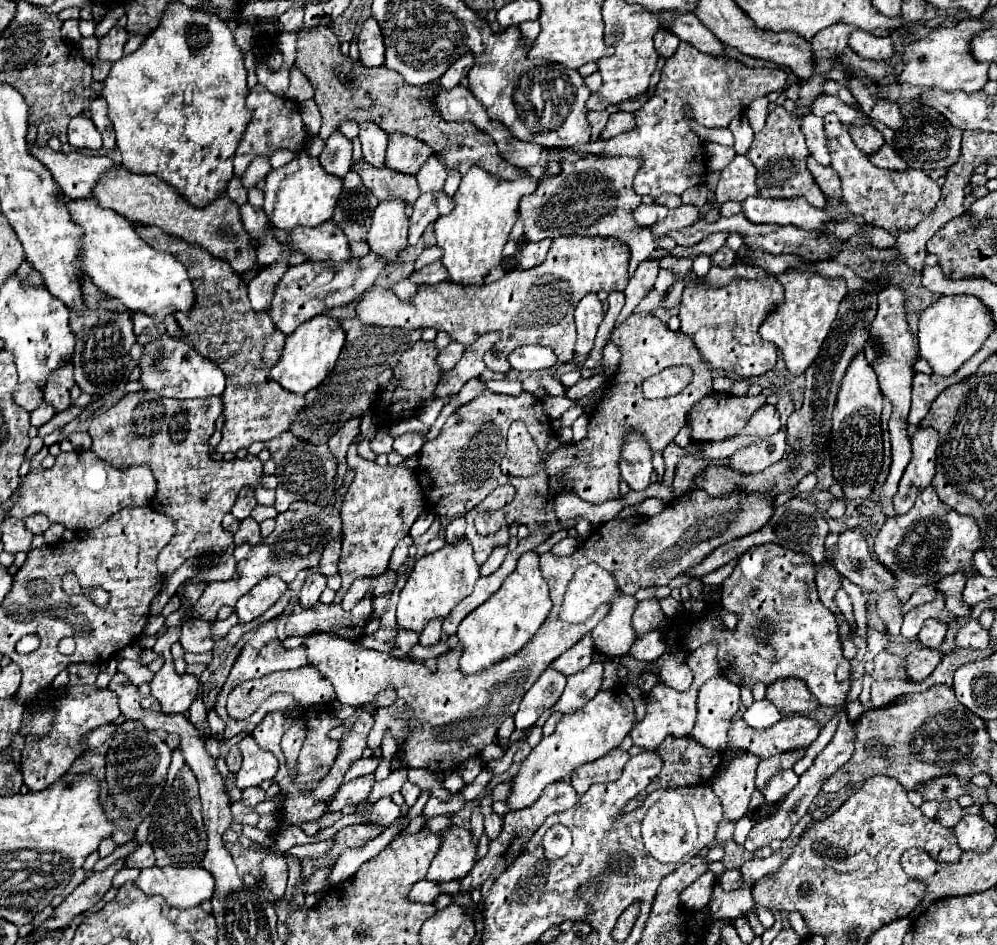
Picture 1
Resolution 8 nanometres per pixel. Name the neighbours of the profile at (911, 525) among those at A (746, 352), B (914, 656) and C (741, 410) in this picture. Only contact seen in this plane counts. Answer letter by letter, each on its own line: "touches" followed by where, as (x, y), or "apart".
A: apart
B: apart
C: apart

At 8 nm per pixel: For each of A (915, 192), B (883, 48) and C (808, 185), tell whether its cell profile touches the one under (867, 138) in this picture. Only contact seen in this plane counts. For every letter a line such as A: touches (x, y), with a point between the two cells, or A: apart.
A: touches (854, 143)
B: apart
C: apart

